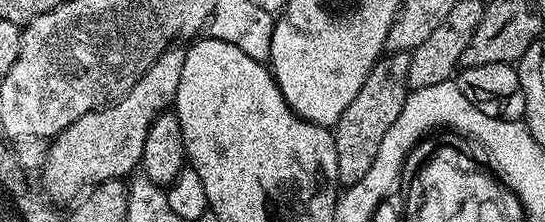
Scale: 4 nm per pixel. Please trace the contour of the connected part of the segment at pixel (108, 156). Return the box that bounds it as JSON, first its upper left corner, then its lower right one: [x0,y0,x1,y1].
[47,45,185,198]

